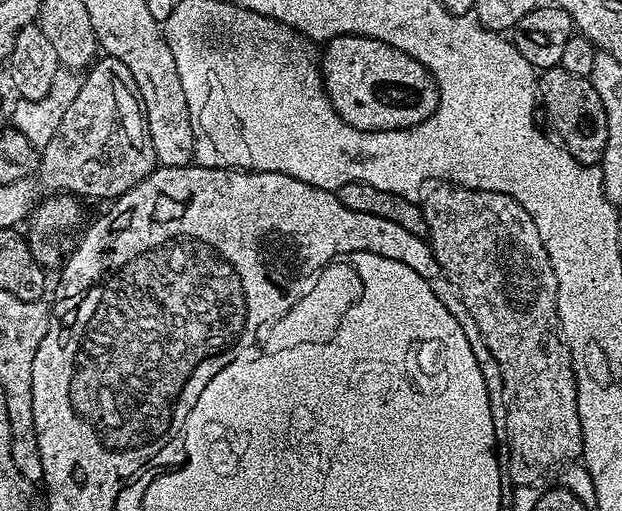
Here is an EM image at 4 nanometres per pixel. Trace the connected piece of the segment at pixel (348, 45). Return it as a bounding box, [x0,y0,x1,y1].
[321,35,439,131]

